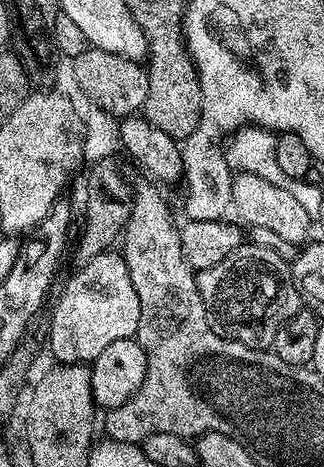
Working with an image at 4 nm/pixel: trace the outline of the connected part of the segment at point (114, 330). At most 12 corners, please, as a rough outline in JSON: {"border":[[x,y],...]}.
{"border":[[124,254],[80,264],[49,319],[58,364],[137,334]]}

